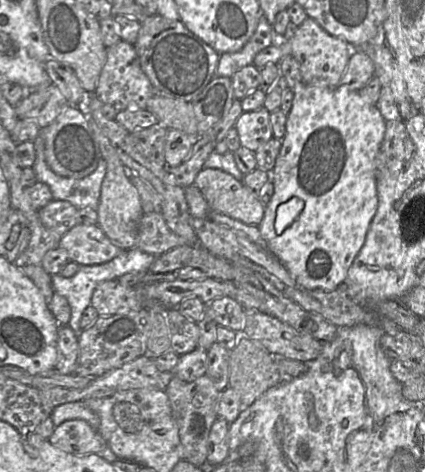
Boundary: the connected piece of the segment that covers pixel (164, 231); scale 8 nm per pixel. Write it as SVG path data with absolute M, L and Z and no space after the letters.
M161 212L142 215L138 224L137 248L157 257L183 245L186 240L169 229Z

